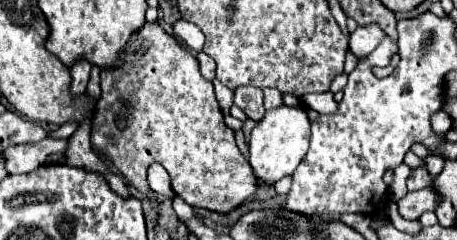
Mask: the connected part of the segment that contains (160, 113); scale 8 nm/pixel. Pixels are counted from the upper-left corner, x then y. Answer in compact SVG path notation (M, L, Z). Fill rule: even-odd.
M147 22L141 30L137 30L135 34L131 34L129 42L125 44L125 48L119 52L119 58L121 58L121 64L117 66L103 66L101 68L101 98L97 102L97 112L95 112L95 118L93 118L93 130L91 130L91 144L93 148L103 154L119 172L121 176L131 184L135 186L141 194L149 196L151 200L155 200L155 192L149 188L149 182L147 182L147 168L153 164L153 162L159 162L161 166L165 166L165 170L169 172L171 176L171 186L175 190L175 194L179 198L183 198L187 204L191 204L193 208L209 208L209 210L217 210L217 212L231 212L235 206L243 204L247 198L255 196L257 190L261 188L259 180L255 178L249 162L245 160L245 156L241 156L237 144L235 144L235 132L231 128L227 128L225 120L223 120L223 112L219 108L219 102L217 102L217 96L215 96L215 88L213 88L213 82L205 80L199 72L199 62L197 58L191 56L189 50L185 50L181 44L177 44L177 40L173 36L169 36L157 22Z

